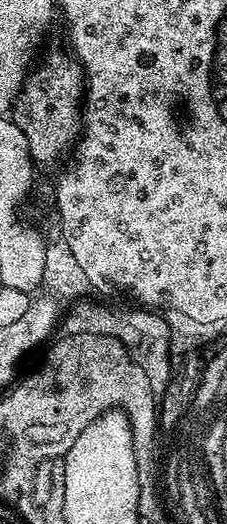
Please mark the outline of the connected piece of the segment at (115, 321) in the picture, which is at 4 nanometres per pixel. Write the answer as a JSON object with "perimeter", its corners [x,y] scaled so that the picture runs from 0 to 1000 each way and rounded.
{"perimeter":[[[383,573],[330,574],[291,599],[269,605],[260,624],[242,632],[242,649],[361,649],[366,639],[449,637],[520,645],[555,662],[581,666],[586,681],[612,691],[608,706],[652,733],[665,758],[709,760],[762,719],[767,698],[753,697],[749,630],[709,597],[608,584],[542,594],[529,588],[449,584]]]}

